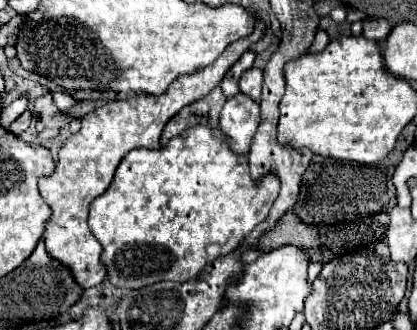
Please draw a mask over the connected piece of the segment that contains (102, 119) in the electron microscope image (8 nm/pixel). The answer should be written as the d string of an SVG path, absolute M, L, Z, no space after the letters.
M256 21L254 33L248 35L246 39L236 41L234 45L228 45L226 51L208 67L200 69L198 73L192 75L182 75L178 77L170 89L162 95L136 95L120 101L110 101L104 107L98 107L84 115L82 127L78 133L72 133L66 143L62 145L58 153L58 163L52 175L40 177L40 193L46 199L46 203L52 207L54 215L46 225L44 231L44 241L48 253L68 265L72 269L74 279L84 287L94 287L102 283L106 277L106 269L100 263L102 255L102 245L100 241L92 235L88 227L88 207L90 203L104 193L104 189L110 185L114 171L118 163L124 159L126 153L130 153L136 147L148 147L148 149L158 149L160 147L160 133L164 125L186 105L206 97L226 75L226 71L238 61L238 57L250 49L252 43L262 39L264 35L264 23Z

